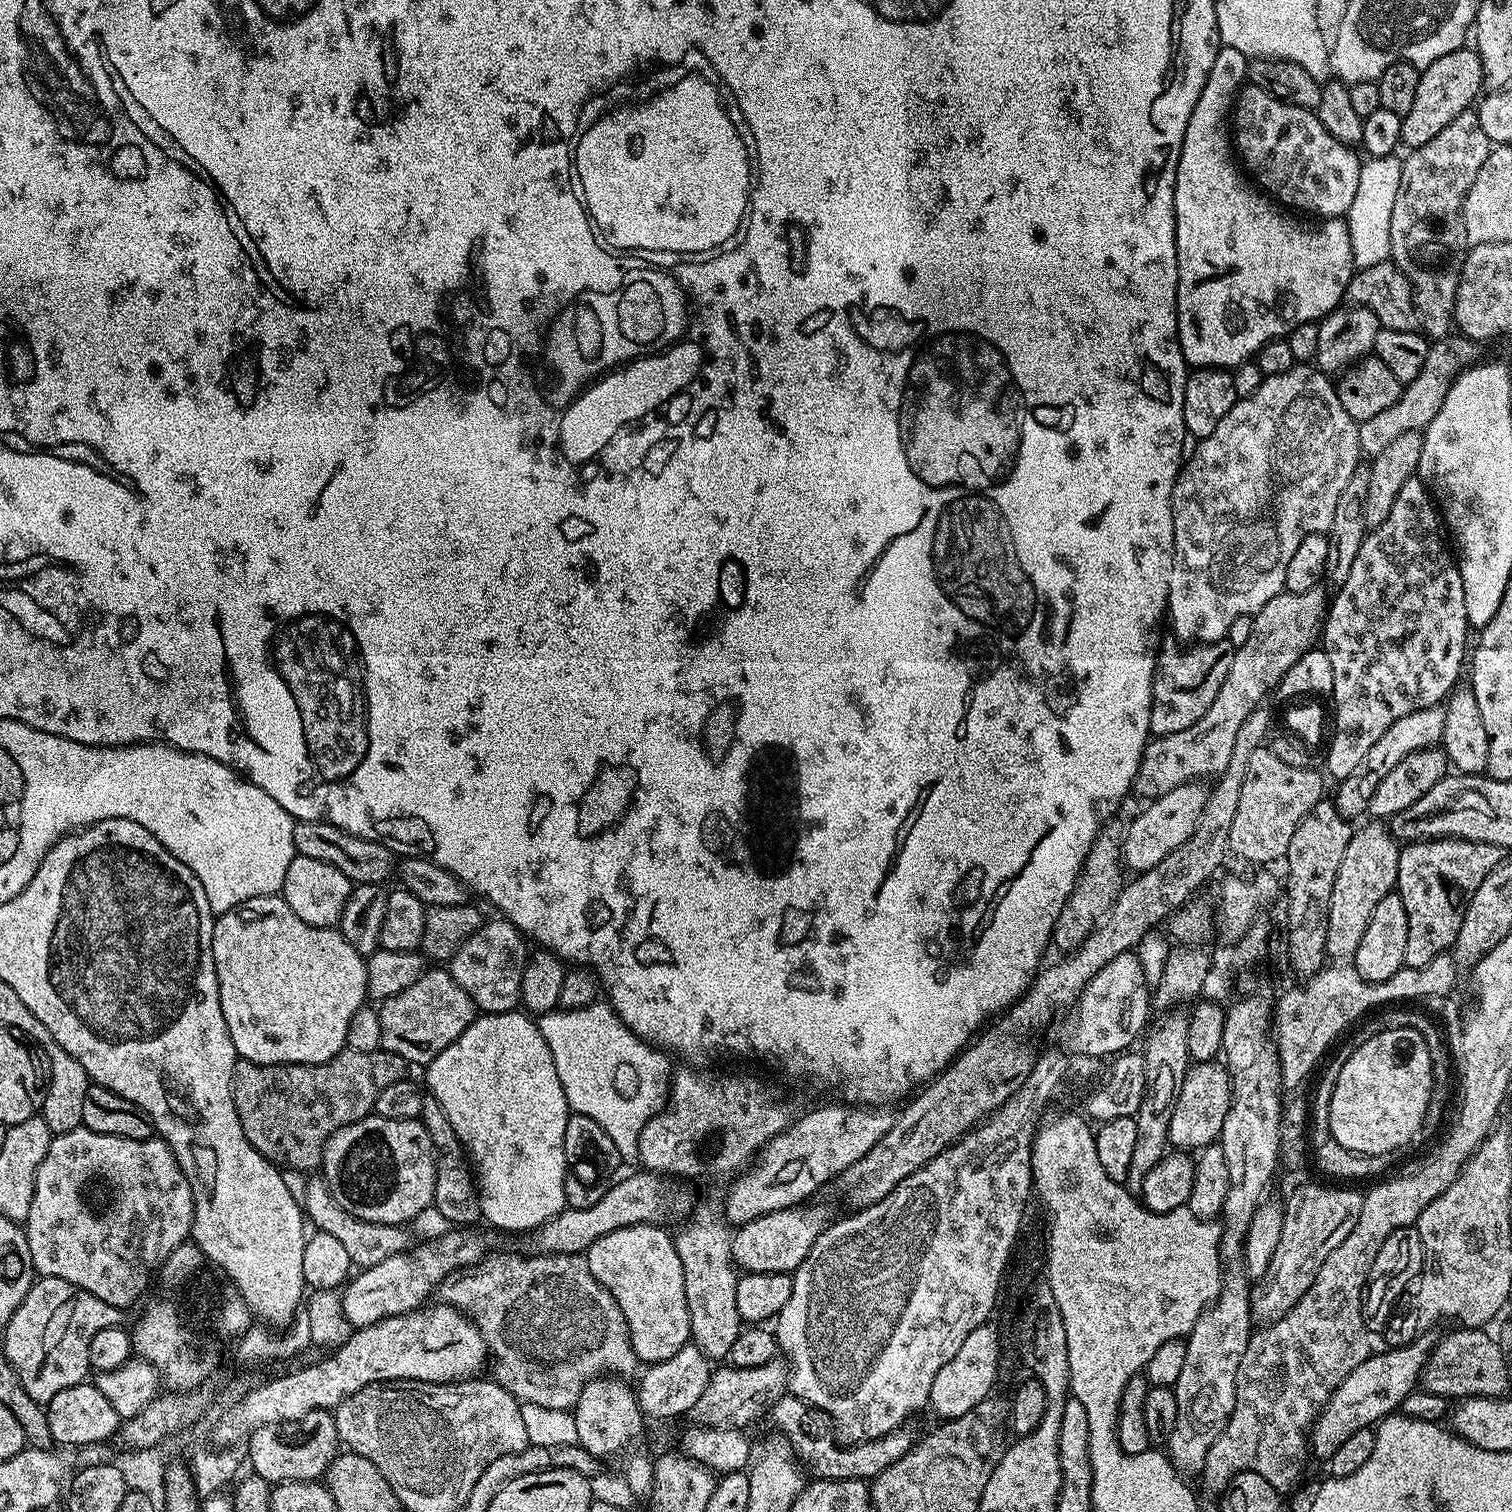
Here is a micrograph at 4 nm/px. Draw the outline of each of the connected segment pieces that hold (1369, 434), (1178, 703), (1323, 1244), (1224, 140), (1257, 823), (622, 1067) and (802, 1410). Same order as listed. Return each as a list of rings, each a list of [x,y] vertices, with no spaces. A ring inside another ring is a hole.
[[[1449,334],[1443,340],[1435,341],[1426,354],[1426,366],[1418,370],[1418,378],[1404,385],[1404,392],[1398,402],[1374,418],[1359,421],[1361,453],[1368,458],[1377,456],[1386,450],[1386,446],[1390,446],[1390,442],[1394,442],[1394,438],[1427,428],[1434,414],[1442,410],[1442,402],[1446,402],[1446,394],[1457,376],[1481,359],[1480,348],[1477,341],[1470,340],[1463,334]]]
[[[1227,638],[1216,640],[1212,644],[1193,644],[1176,646],[1159,653],[1156,658],[1156,669],[1152,672],[1152,705],[1150,706],[1150,733],[1153,737],[1178,734],[1178,730],[1186,730],[1210,710],[1210,702],[1218,695],[1218,686],[1226,682],[1226,674],[1230,674],[1230,662],[1234,662],[1236,649]]]
[[[1300,1184],[1289,1194],[1288,1200],[1283,1201],[1282,1239],[1274,1249],[1270,1266],[1266,1266],[1266,1274],[1262,1274],[1262,1278],[1255,1281],[1250,1288],[1250,1310],[1257,1325],[1267,1326],[1282,1319],[1295,1306],[1298,1298],[1302,1298],[1302,1294],[1310,1290],[1318,1270],[1322,1270],[1322,1262],[1326,1262],[1326,1258],[1330,1258],[1332,1251],[1342,1243],[1342,1238],[1346,1238],[1346,1234],[1354,1230],[1354,1222],[1358,1222],[1358,1214],[1362,1214],[1363,1195],[1359,1191],[1356,1193],[1352,1186],[1332,1187],[1336,1188],[1327,1188],[1324,1184]]]
[[[1221,46],[1216,51],[1206,86],[1202,86],[1202,94],[1198,94],[1190,122],[1186,122],[1186,138],[1182,138],[1182,154],[1178,158],[1174,182],[1178,254],[1176,337],[1180,340],[1184,363],[1193,369],[1235,370],[1251,361],[1267,342],[1279,341],[1303,324],[1323,320],[1329,312],[1341,307],[1356,268],[1350,230],[1343,219],[1324,218],[1312,222],[1316,224],[1303,224],[1287,216],[1292,214],[1253,187],[1249,177],[1238,167],[1230,121],[1236,96],[1248,80],[1249,63],[1250,57],[1242,54],[1242,50]]]
[[[1271,747],[1254,750],[1246,765],[1238,811],[1234,813],[1234,823],[1230,826],[1229,853],[1252,864],[1260,864],[1256,866],[1272,866],[1268,864],[1283,861],[1288,854],[1290,838],[1294,838],[1294,830],[1298,830],[1298,822],[1314,810],[1318,801],[1325,799],[1325,777],[1320,777],[1316,771],[1315,767],[1299,768],[1282,762],[1272,753]]]
[[[607,1002],[545,1012],[538,1023],[546,1046],[550,1046],[554,1070],[558,1070],[558,1082],[562,1082],[569,1109],[594,1118],[610,1134],[621,1161],[635,1161],[640,1154],[638,1138],[646,1122],[668,1102],[669,1057],[647,1040],[635,1036]]]
[[[785,1394],[782,1399],[770,1410],[770,1417],[780,1427],[779,1435],[792,1445],[793,1452],[802,1461],[803,1467],[807,1469],[817,1480],[863,1480],[871,1482],[875,1480],[886,1466],[898,1462],[902,1454],[911,1450],[914,1436],[908,1433],[907,1427],[894,1430],[882,1438],[873,1440],[862,1440],[853,1443],[848,1448],[839,1448],[837,1433],[834,1431],[832,1417],[822,1408],[816,1408],[797,1396]]]

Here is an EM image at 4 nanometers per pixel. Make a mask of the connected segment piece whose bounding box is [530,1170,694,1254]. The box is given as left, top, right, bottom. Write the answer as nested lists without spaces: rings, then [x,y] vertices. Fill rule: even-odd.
[[[639,1170],[633,1176],[620,1180],[616,1185],[605,1187],[602,1198],[595,1206],[586,1206],[586,1210],[565,1207],[554,1218],[546,1221],[541,1228],[530,1233],[531,1251],[536,1254],[554,1252],[558,1254],[584,1254],[598,1238],[610,1234],[619,1228],[635,1224],[667,1225],[667,1220],[683,1221],[693,1211],[694,1203],[683,1183],[663,1174]]]

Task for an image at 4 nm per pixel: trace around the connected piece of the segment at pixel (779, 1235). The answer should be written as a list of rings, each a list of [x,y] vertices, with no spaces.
[[[816,1202],[807,1206],[774,1210],[770,1214],[754,1218],[748,1224],[739,1225],[732,1237],[732,1261],[737,1269],[741,1273],[756,1274],[795,1272],[798,1266],[802,1266],[806,1254],[810,1254],[814,1242],[818,1242],[818,1238],[830,1223],[827,1210],[814,1203]]]

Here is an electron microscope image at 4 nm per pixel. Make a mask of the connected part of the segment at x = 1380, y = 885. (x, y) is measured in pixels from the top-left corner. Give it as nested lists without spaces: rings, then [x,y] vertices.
[[[1368,823],[1372,824],[1364,824],[1353,831],[1350,846],[1346,846],[1346,854],[1342,854],[1338,878],[1334,878],[1334,890],[1330,894],[1324,951],[1336,962],[1348,962],[1355,957],[1358,942],[1362,942],[1362,934],[1366,934],[1366,926],[1374,914],[1374,906],[1378,906],[1378,902],[1382,902],[1382,898],[1395,889],[1398,878],[1401,845],[1385,825],[1384,828],[1380,825],[1383,823]]]

